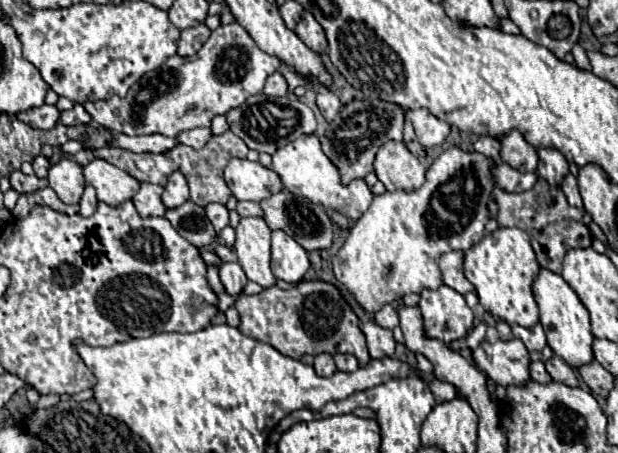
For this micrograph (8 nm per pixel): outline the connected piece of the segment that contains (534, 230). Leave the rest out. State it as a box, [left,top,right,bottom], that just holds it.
[493,178,591,274]

